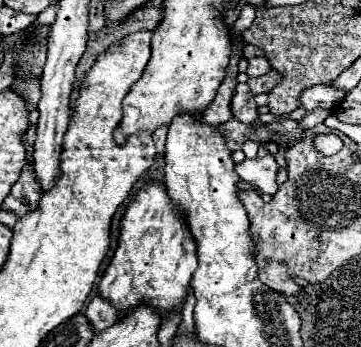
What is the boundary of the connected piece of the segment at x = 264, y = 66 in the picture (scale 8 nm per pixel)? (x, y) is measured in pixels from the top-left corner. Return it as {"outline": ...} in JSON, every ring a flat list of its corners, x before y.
{"outline":[[249,58,247,62,249,62,249,68,247,68,249,76,261,76,271,70,271,64,265,58]]}

